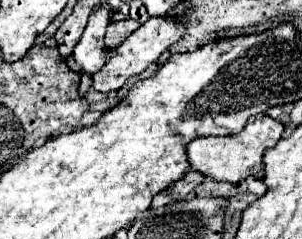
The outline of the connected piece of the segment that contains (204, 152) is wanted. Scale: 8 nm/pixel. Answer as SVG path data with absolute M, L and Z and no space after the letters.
M258 116L256 120L248 122L246 128L238 134L230 134L230 136L210 136L210 138L196 138L186 146L186 156L190 160L190 168L200 172L206 178L212 180L226 180L226 182L240 182L248 176L254 178L262 178L264 170L262 170L262 158L264 152L272 146L276 146L276 142L280 140L284 132L284 124L270 118L270 116Z

